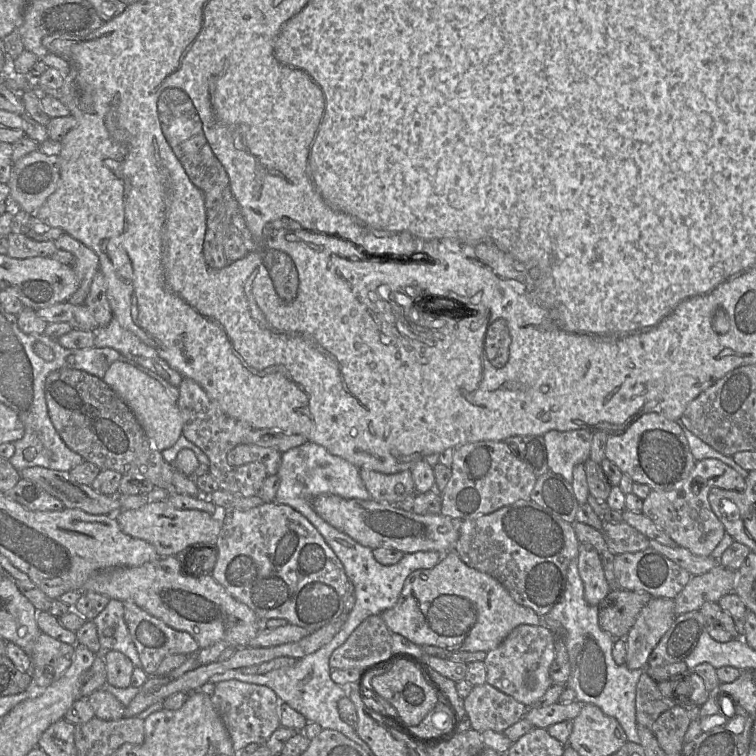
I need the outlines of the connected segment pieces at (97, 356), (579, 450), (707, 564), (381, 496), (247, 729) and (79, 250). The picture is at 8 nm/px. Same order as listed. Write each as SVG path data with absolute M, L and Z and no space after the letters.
M85 348L85 349L67 349L67 351L72 352L74 356L74 363L68 363L67 366L62 368L72 368L77 370L83 370L93 376L103 379L105 372L109 366L116 362L128 362L135 366L140 366L136 361L127 358L121 353L105 348Z
M584 429L546 432L543 440L549 470L571 483L574 467L590 459L592 435L592 432Z
M650 540L650 548L664 555L692 576L702 575L718 566L718 561L710 556L698 556L682 547L669 547Z
M361 468L359 473L372 497L371 500L377 502L398 504L415 491L415 483L409 469L387 474Z
M232 679L211 684L208 690L236 752L251 743L264 744L281 726L279 706L283 701L267 686Z
M63 233L55 243L59 250L69 251L75 257L72 268L77 277L78 288L68 301L75 305L84 304L92 280L99 270L99 258L92 249L67 233Z

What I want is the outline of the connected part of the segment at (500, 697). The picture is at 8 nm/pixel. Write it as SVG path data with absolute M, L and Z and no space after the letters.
M488 683L474 686L463 701L471 727L480 733L486 730L503 733L523 719L529 709Z

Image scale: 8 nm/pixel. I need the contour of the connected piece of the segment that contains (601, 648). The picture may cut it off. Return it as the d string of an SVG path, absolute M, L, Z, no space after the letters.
M573 559L567 571L564 594L553 609L542 619L542 625L554 632L562 632L569 656L570 675L566 687L575 691L576 701L593 704L606 715L615 718L624 729L629 742L639 744L635 709L636 686L644 669L629 669L618 665L612 657L614 639L599 625L598 606L589 605L584 598L584 585L578 570L578 560Z

